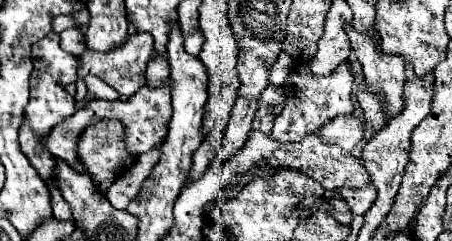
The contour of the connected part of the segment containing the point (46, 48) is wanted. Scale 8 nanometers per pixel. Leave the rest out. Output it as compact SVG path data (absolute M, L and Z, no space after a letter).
M49 33L49 35L45 35L41 41L37 41L31 47L31 61L33 61L33 71L31 71L31 99L29 99L29 105L25 107L23 121L21 121L21 127L19 127L21 151L25 153L25 157L29 159L29 163L35 167L35 171L39 173L39 177L45 181L45 185L47 185L47 189L51 193L51 207L53 207L55 219L75 221L73 219L73 213L71 213L71 205L61 197L61 189L55 183L51 183L53 181L53 175L55 175L55 157L43 145L43 139L51 133L51 129L57 123L61 123L63 119L71 117L77 111L75 109L75 99L69 93L65 93L65 85L77 81L79 57L63 51L59 47L59 35Z

